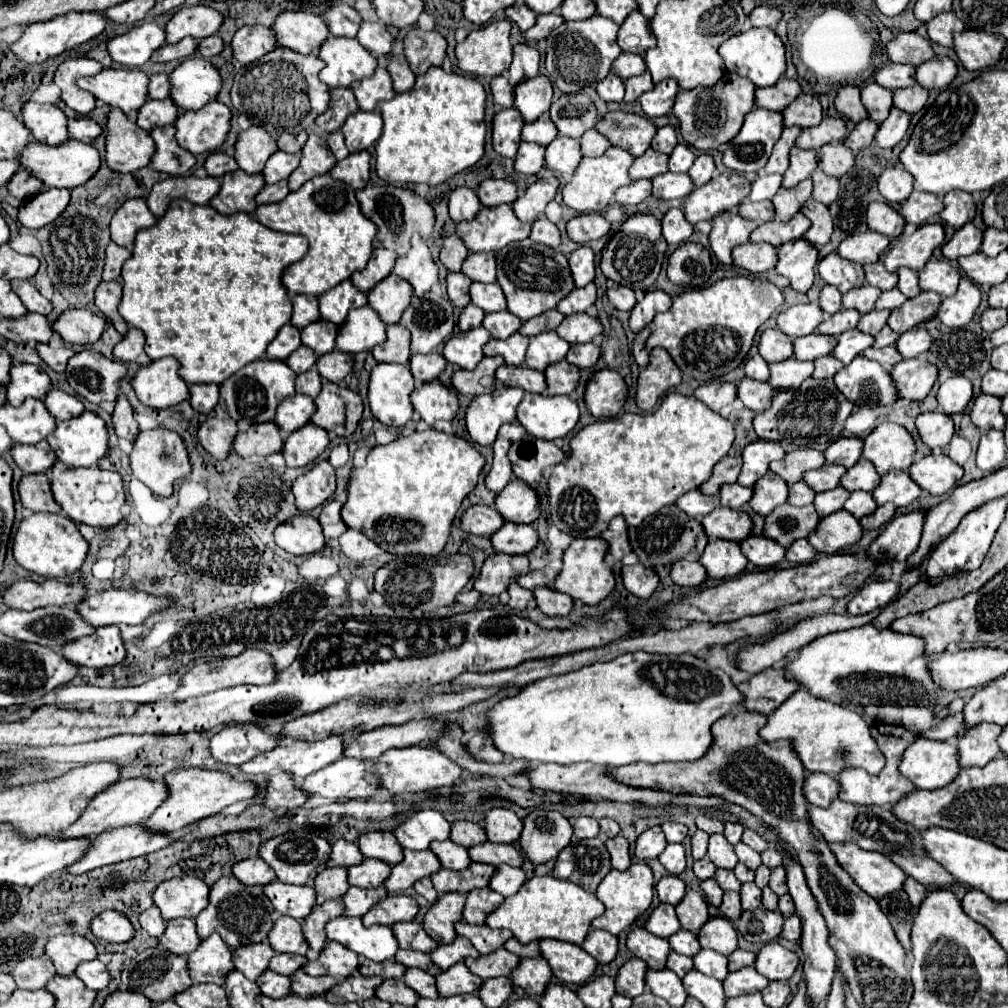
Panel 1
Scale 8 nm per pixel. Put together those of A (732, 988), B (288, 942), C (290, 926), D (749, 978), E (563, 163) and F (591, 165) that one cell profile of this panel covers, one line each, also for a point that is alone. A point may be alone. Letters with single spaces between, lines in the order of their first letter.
A D
B C
E
F

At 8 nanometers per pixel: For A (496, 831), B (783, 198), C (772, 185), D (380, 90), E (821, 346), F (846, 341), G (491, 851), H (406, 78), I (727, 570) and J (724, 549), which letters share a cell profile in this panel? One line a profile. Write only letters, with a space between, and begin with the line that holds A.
A
B
C
D
E
F
G
H
I J

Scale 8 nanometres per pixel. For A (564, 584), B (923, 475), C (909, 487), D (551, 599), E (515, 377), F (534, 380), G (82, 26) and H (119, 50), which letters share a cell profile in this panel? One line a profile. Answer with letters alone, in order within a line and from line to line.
A
B
C
D
E F
G
H

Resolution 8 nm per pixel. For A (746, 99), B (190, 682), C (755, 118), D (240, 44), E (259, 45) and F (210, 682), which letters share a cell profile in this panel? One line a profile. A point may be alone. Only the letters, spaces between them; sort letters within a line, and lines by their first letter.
A
B F
C
D E

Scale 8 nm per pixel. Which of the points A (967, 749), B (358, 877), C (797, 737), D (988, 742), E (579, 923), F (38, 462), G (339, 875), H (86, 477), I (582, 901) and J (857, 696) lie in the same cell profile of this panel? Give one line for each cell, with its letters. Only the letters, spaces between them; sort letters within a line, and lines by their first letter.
A D
B
C
E I
F
G
H
J

